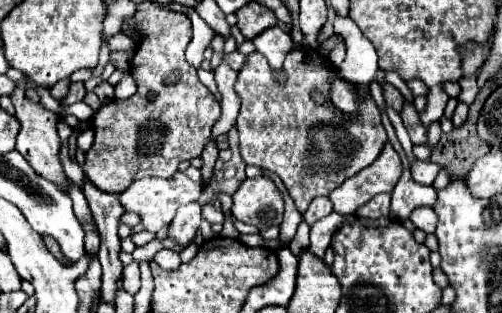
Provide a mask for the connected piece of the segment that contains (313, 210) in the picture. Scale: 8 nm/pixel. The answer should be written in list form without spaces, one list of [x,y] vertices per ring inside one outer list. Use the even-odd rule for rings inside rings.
[[[317,197],[317,199],[309,205],[309,209],[303,213],[303,219],[305,219],[309,225],[313,225],[315,221],[327,217],[331,211],[333,211],[333,205],[331,205],[329,197]]]

